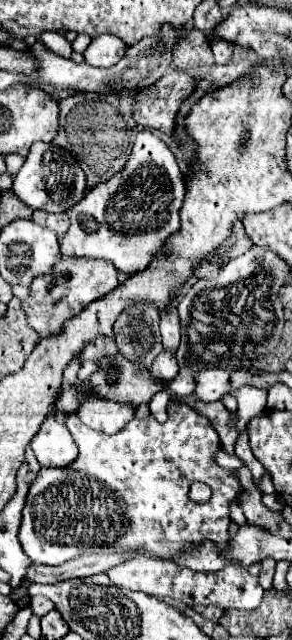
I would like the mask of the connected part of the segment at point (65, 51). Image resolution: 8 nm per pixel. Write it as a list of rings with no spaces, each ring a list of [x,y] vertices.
[[[45,32],[40,36],[40,40],[43,44],[54,53],[61,55],[62,57],[70,57],[73,49],[72,45],[57,32]]]

